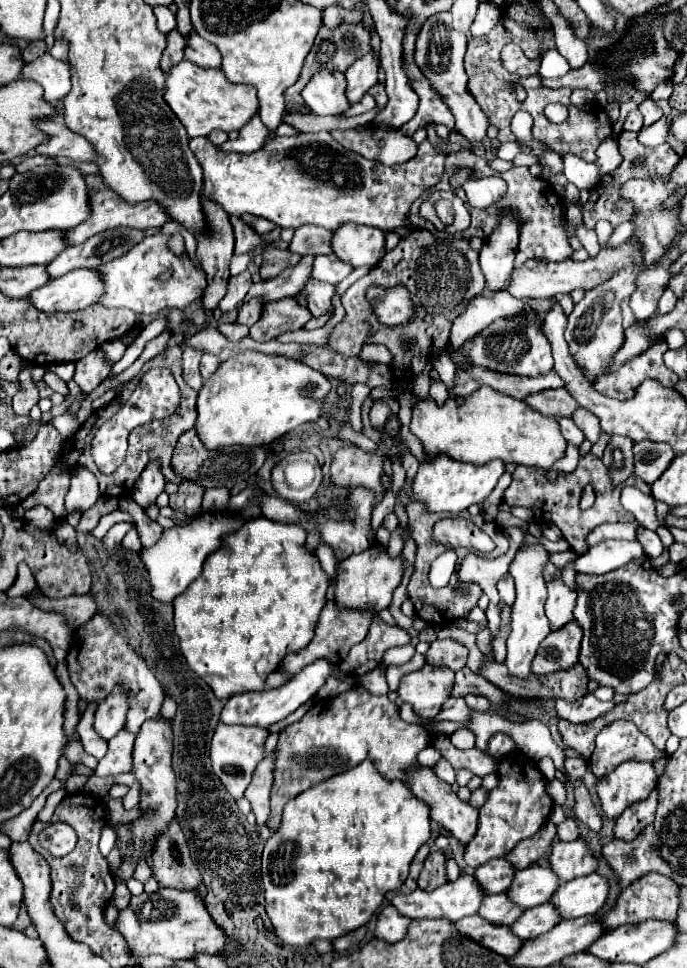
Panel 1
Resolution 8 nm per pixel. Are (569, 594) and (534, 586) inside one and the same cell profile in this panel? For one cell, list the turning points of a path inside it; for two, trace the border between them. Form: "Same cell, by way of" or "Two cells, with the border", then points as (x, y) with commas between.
Two cells, with the border (546, 582), (548, 597), (545, 603), (545, 613), (549, 618), (552, 630)

